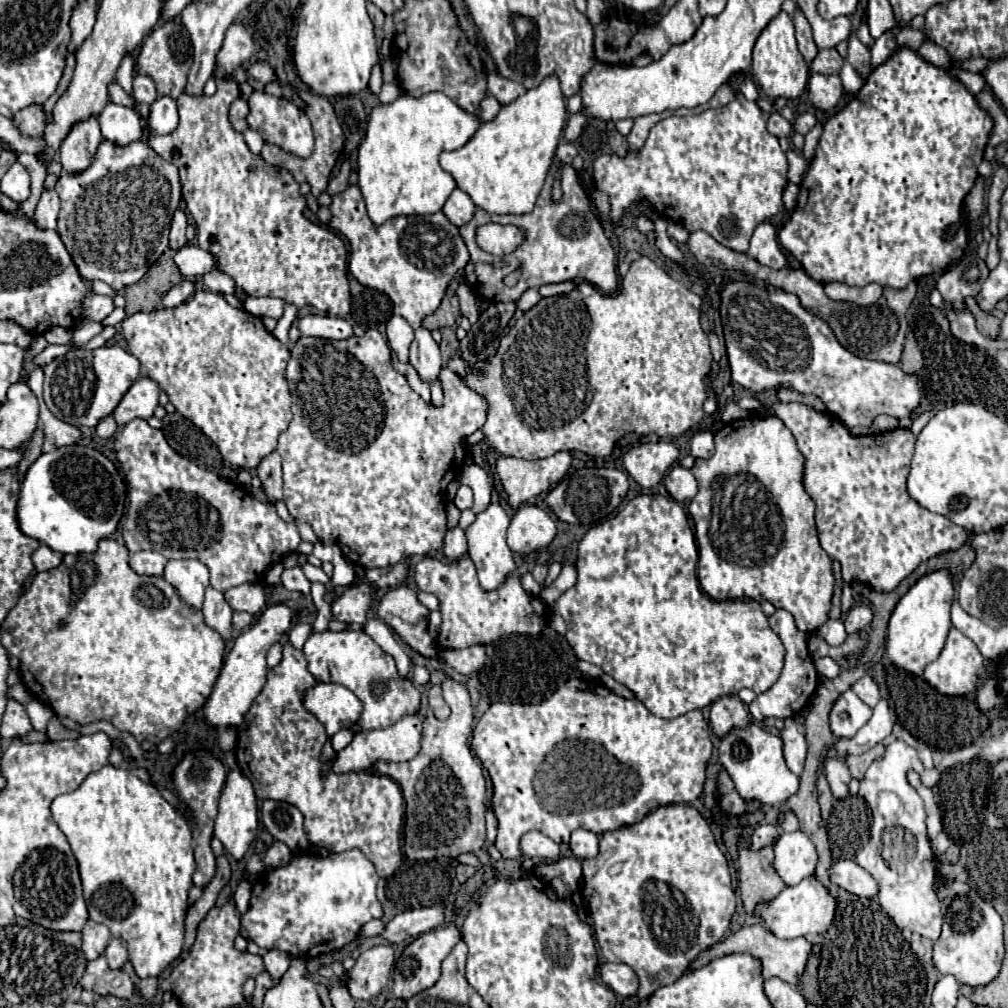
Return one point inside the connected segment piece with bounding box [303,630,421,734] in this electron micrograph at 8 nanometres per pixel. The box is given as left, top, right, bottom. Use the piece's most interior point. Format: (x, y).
(350, 658)

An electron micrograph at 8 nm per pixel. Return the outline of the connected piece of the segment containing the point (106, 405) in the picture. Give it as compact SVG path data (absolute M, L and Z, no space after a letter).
M101 346L95 350L69 350L67 354L51 360L45 366L43 398L55 418L71 426L97 426L99 420L109 416L121 402L123 394L139 378L139 360L119 348Z

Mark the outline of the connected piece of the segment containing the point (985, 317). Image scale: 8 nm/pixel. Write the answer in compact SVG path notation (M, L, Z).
M967 298L965 304L973 312L973 316L977 318L977 330L983 336L987 336L987 338L997 338L997 334L999 334L999 320L995 316L991 316L989 312L983 312L973 298Z

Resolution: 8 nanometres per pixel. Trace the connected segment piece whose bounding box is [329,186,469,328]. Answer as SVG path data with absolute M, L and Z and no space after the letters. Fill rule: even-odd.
M349 186L341 194L333 196L331 214L333 218L329 222L329 228L339 236L343 236L349 244L349 272L357 278L359 284L385 292L391 298L393 312L405 318L411 324L411 328L421 326L423 318L433 314L439 308L449 282L469 262L469 252L459 234L459 228L453 226L443 212L435 212L427 216L407 216L407 218L399 216L399 218L391 218L383 226L375 226L367 216L361 190L357 190L357 186Z

